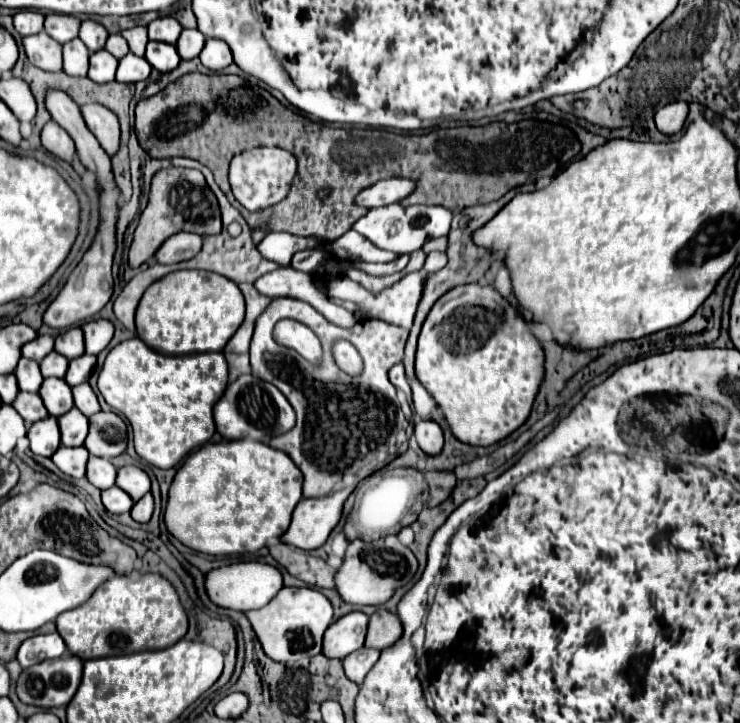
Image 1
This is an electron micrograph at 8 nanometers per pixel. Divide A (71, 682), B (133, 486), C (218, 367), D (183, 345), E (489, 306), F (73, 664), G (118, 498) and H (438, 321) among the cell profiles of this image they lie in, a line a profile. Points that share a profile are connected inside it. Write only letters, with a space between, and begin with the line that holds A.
A F
B
C
D
E H
G

